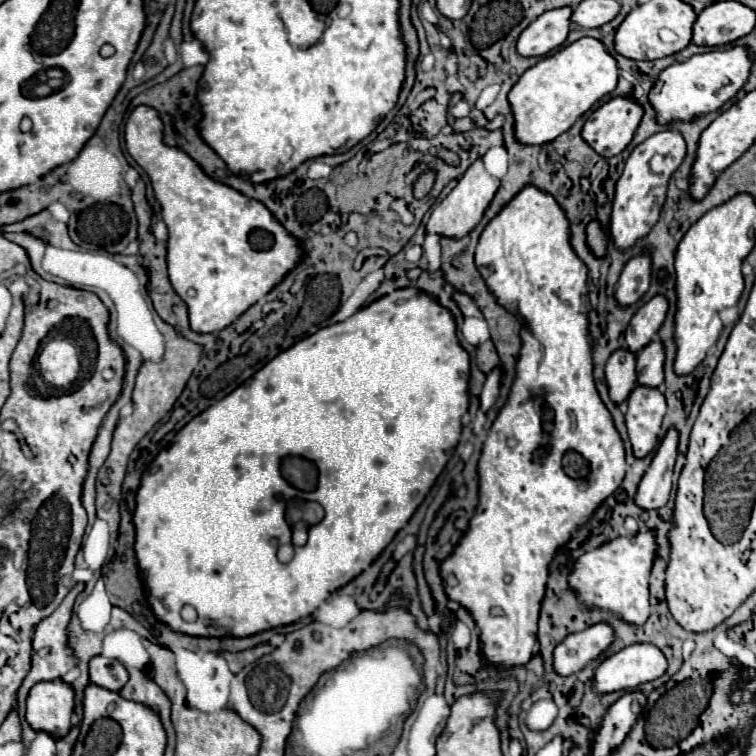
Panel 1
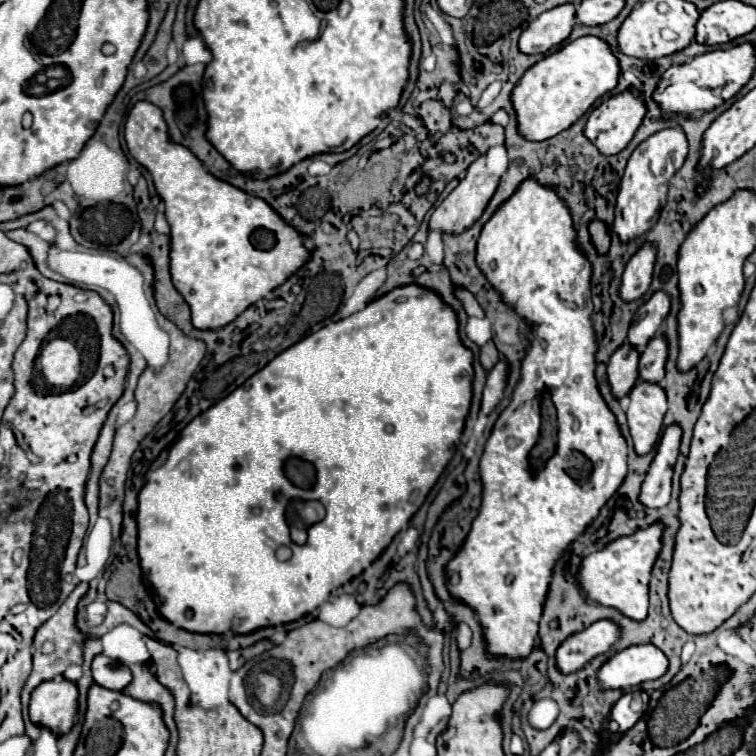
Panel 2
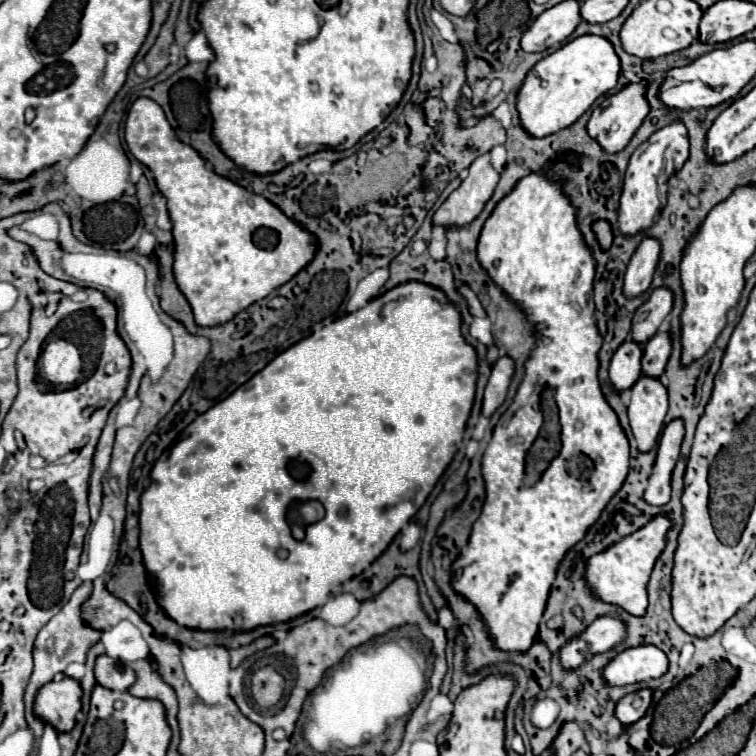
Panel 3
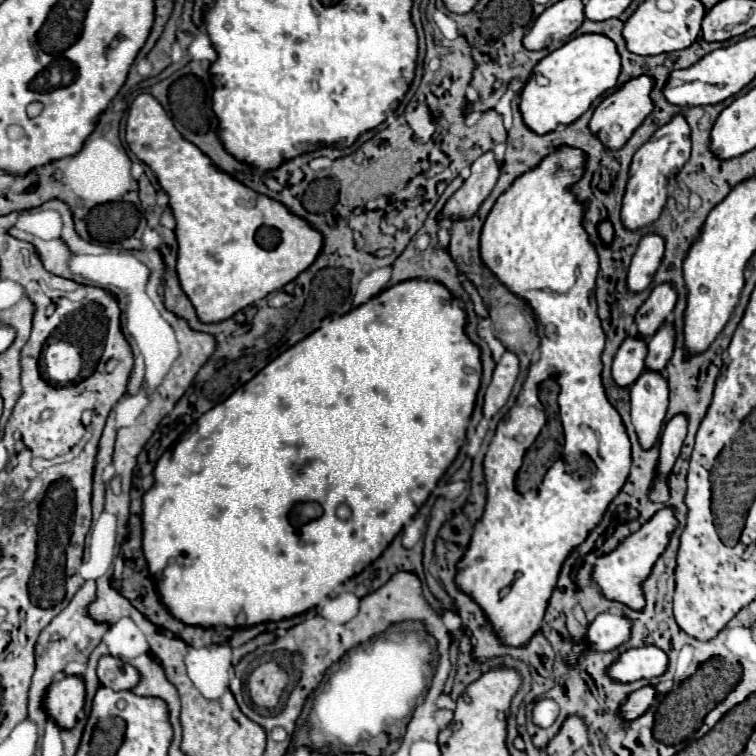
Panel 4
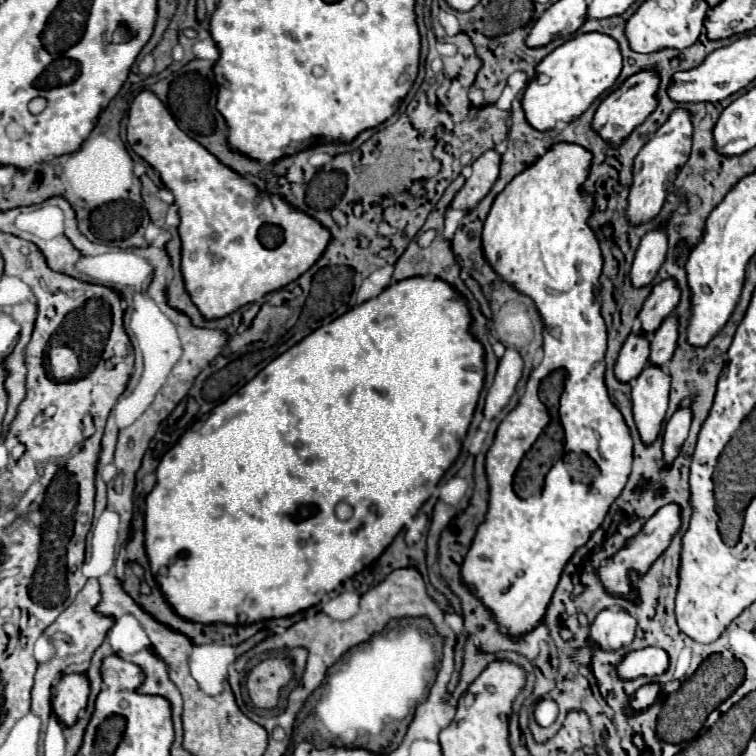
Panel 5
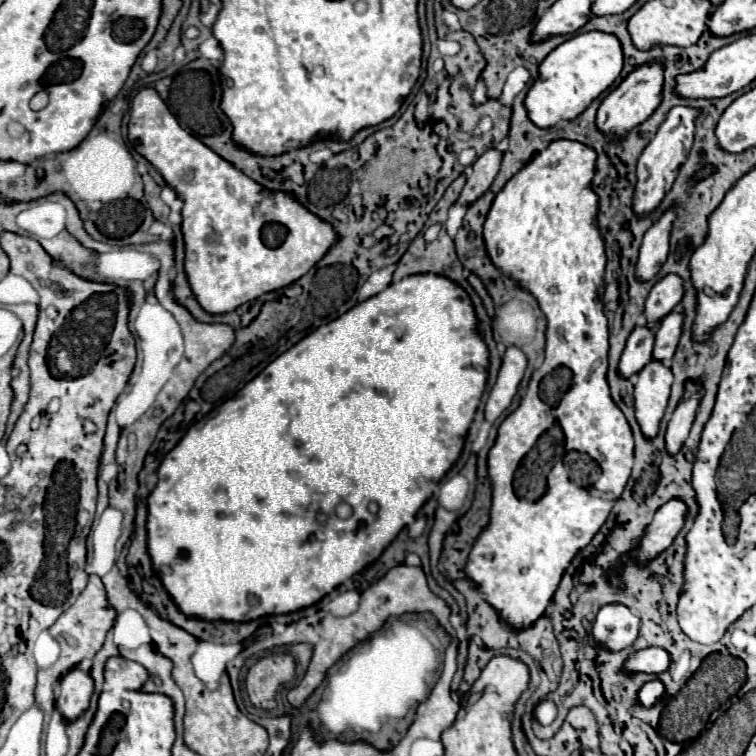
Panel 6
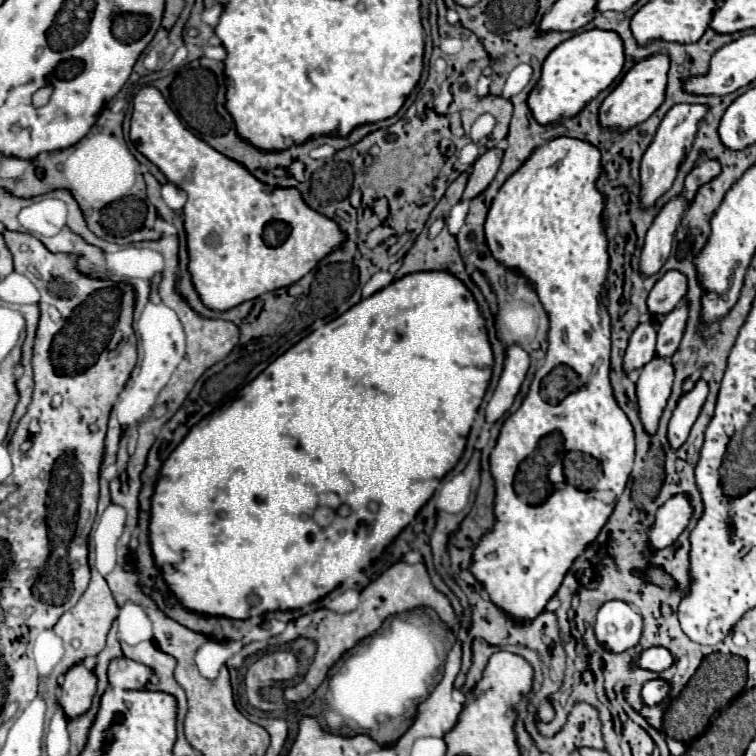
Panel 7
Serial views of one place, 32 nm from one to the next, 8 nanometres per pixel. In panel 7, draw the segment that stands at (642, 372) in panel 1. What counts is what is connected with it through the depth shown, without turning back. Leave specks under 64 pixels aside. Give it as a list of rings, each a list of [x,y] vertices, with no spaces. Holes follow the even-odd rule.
[[[682,304],[674,308],[658,328],[658,342],[656,342],[656,354],[670,358],[676,348],[680,346],[682,334],[684,334],[684,324],[688,320],[688,304]]]

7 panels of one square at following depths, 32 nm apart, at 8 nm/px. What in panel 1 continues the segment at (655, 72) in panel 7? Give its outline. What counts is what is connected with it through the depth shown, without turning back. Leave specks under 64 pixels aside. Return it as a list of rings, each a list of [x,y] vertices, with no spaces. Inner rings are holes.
[[[618,96],[596,108],[584,128],[582,138],[604,158],[620,154],[632,140],[644,108],[632,96]]]

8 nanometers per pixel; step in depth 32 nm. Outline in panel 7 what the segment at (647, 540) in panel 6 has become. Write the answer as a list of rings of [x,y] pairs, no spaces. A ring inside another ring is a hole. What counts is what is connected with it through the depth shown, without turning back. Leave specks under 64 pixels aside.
[[[672,496],[656,514],[656,522],[650,530],[650,546],[658,550],[674,544],[688,526],[692,514],[694,508],[688,504],[688,496]]]

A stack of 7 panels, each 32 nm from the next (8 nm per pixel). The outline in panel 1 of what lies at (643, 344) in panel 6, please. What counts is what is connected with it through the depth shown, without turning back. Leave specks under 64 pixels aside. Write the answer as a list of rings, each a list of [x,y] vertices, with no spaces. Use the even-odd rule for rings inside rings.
[[[628,348],[616,350],[606,362],[606,382],[616,404],[626,400],[636,386],[636,354],[628,352]]]

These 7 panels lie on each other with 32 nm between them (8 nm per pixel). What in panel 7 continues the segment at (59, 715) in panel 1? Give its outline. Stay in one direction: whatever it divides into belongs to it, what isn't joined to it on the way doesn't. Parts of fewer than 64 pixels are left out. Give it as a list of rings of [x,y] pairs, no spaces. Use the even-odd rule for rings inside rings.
[[[82,662],[72,666],[64,674],[64,682],[60,686],[60,696],[58,696],[64,714],[68,718],[84,714],[92,706],[96,688],[98,688],[98,678],[90,668],[86,668]]]

